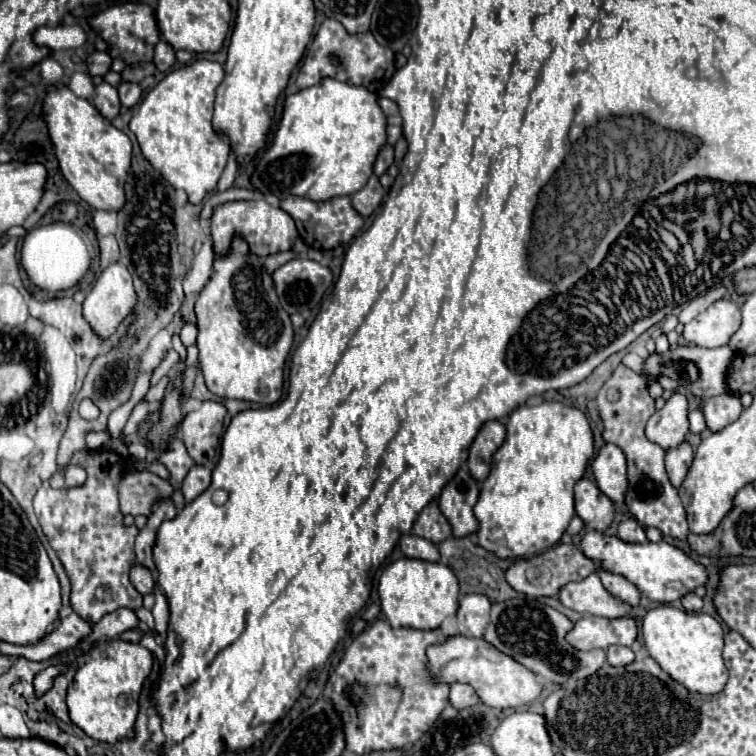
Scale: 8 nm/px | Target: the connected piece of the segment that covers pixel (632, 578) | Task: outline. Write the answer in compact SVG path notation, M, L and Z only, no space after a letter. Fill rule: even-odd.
M588 530L580 540L580 550L586 558L590 558L594 564L598 564L602 570L610 574L624 576L628 582L632 582L644 596L648 596L654 602L674 602L682 596L686 596L696 586L702 586L706 582L706 572L700 564L696 564L692 558L688 558L680 548L662 542L644 542L644 544L628 544L616 536L608 536L596 530Z

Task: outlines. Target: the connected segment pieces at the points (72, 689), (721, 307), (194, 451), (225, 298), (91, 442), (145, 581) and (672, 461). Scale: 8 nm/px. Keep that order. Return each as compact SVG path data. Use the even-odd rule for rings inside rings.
M122 638L100 642L100 646L92 648L90 660L76 670L74 680L68 686L66 704L70 720L80 726L90 738L116 744L128 734L128 730L134 728L138 714L138 696L150 670L152 652L144 646Z
M718 300L692 322L684 326L684 340L704 348L728 346L732 334L740 328L742 314L734 300Z
M202 402L202 406L184 418L182 440L188 448L188 454L198 464L212 462L216 448L220 444L220 432L224 428L226 406L220 402Z
M236 238L226 258L214 260L216 274L208 280L204 290L196 300L196 316L198 316L198 350L200 350L200 368L206 378L208 390L218 396L234 398L234 400L248 400L262 406L272 406L282 396L284 386L284 364L286 356L292 348L294 330L290 324L290 316L282 312L272 278L264 270L262 260L258 256L248 254L248 246L244 240Z
M88 432L86 434L86 448L98 450L108 440L108 432Z
M134 564L134 566L132 566L132 570L130 570L130 582L134 584L134 588L136 588L140 594L150 594L152 588L154 588L150 570L144 568L144 566L140 566L140 564Z
M688 442L680 444L676 450L666 452L666 472L674 488L680 488L680 484L684 482L692 460L694 460L694 452Z

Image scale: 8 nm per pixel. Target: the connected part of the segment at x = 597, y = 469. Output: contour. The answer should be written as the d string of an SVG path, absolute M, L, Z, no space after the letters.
M606 444L596 458L592 460L592 470L598 482L598 488L618 506L624 504L624 494L628 488L628 468L624 452L614 446Z

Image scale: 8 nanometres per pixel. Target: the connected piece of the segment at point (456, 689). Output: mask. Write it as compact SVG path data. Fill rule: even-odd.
M464 684L450 686L450 704L452 704L456 710L474 706L474 704L478 704L478 702L480 702L480 698L476 696L476 692L474 692L470 686L464 686Z

